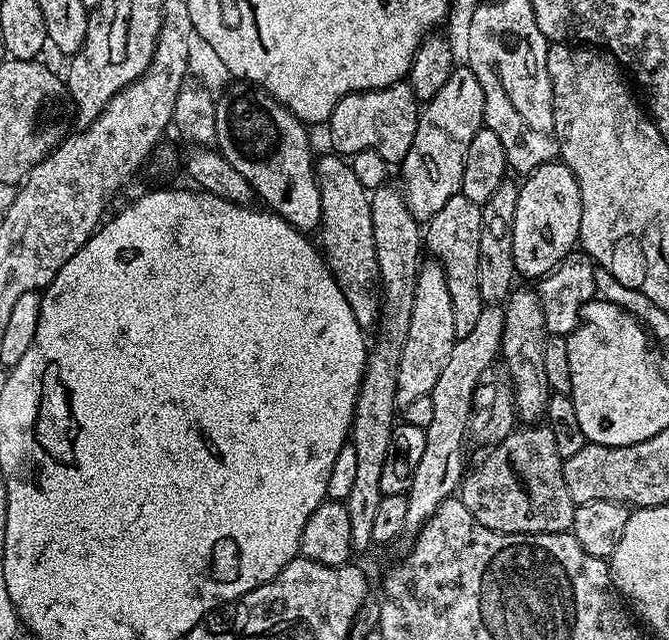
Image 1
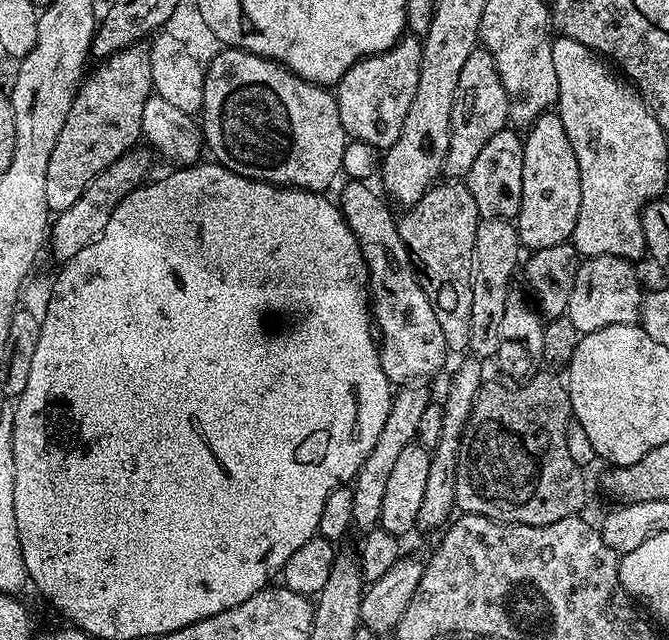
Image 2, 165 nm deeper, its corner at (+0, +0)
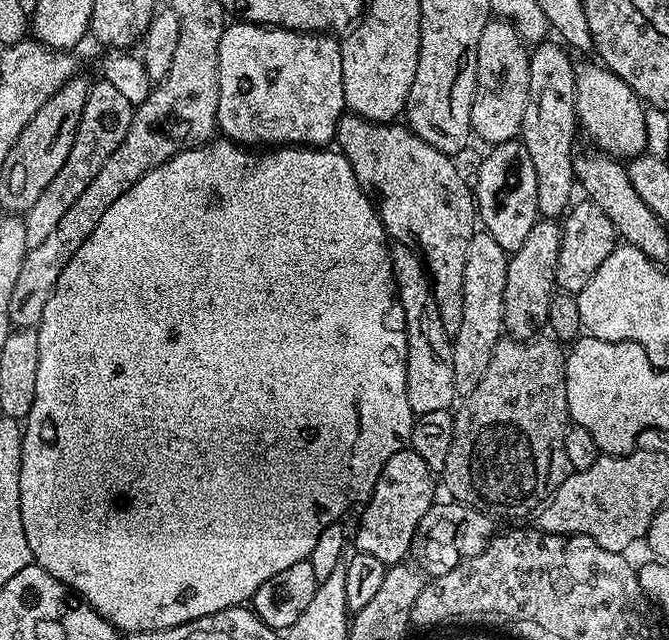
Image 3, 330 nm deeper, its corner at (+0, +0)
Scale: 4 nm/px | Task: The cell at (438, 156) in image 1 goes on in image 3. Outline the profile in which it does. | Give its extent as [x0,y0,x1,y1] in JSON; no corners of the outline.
[470,19,530,145]

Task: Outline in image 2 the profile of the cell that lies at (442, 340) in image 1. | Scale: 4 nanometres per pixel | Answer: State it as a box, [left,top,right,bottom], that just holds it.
[351,386,430,530]

